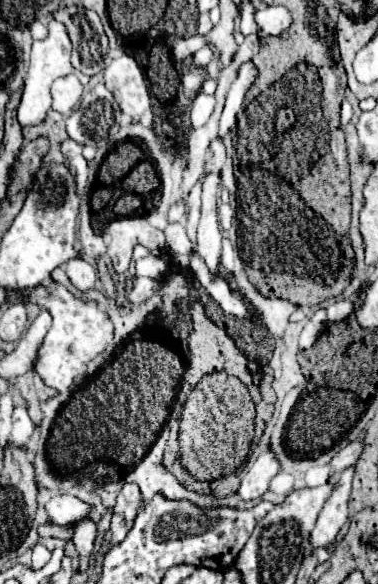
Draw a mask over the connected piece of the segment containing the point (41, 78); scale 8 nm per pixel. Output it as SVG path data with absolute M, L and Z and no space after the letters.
M50 19L48 37L42 39L42 41L34 41L34 45L32 45L32 57L30 57L28 75L26 75L26 81L24 81L24 93L22 93L22 99L20 99L20 105L18 105L20 125L34 125L34 123L40 123L46 117L46 111L52 105L52 99L50 99L52 83L58 77L64 77L64 75L74 71L74 67L70 65L70 49L72 49L72 45L70 45L64 23L60 23L56 19Z

